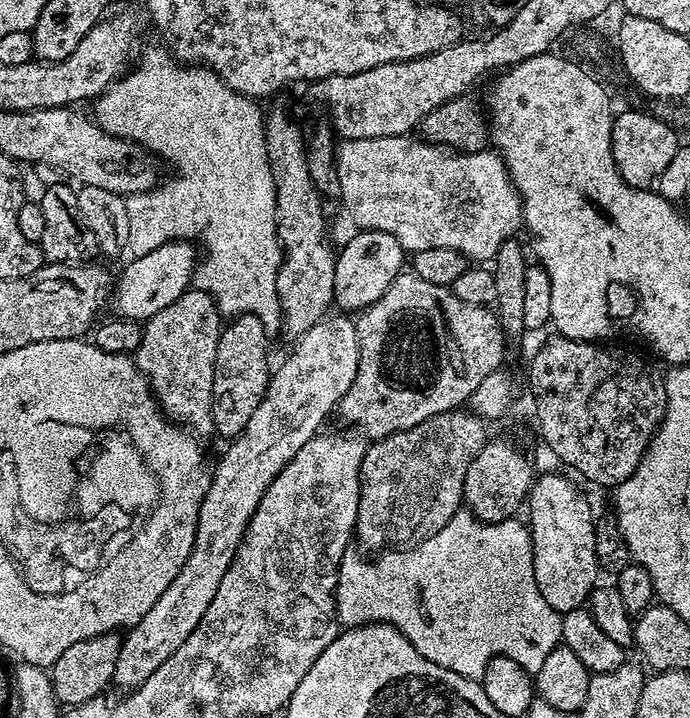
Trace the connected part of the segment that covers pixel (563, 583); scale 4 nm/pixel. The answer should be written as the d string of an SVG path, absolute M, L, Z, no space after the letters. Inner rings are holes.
M537 475L528 493L527 512L532 533L534 582L538 582L542 598L561 614L585 607L588 595L598 583L596 575L602 572L595 553L596 520L587 498L564 476Z

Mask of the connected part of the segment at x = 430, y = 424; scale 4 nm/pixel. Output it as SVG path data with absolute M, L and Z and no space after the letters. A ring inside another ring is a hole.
M457 410L443 412L418 426L410 426L410 430L395 432L369 443L360 471L360 501L354 533L358 544L360 540L359 547L379 554L385 550L411 548L438 534L438 530L442 530L442 526L446 526L446 522L461 511L466 470L470 470L470 462L474 462L478 450L482 450L490 436L484 428L487 428L485 421L479 416L472 415L468 410Z

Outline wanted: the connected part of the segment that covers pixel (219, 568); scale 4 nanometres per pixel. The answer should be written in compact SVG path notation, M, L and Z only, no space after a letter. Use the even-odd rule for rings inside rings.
M335 314L325 316L298 337L295 341L296 349L285 358L284 365L277 372L275 369L271 373L266 394L262 402L258 402L258 410L250 414L246 430L229 443L232 445L225 450L220 465L214 468L212 481L204 489L204 500L200 503L200 513L196 516L194 546L182 570L178 570L178 578L174 578L174 582L170 582L170 586L162 590L154 606L146 610L143 618L127 629L123 637L115 683L121 684L124 690L137 688L142 682L146 682L146 678L150 678L150 674L154 674L154 670L158 670L158 666L162 666L162 662L166 662L166 658L170 658L170 654L174 654L174 650L178 650L178 646L182 646L182 642L186 642L186 638L194 634L194 626L202 622L206 606L214 602L214 594L218 594L218 586L236 557L244 531L248 529L248 523L262 494L266 494L270 482L274 482L274 478L290 462L290 458L294 458L294 454L298 454L298 450L302 450L302 446L306 446L306 442L310 442L310 438L314 438L325 427L324 419L331 412L333 415L337 411L346 390L350 390L360 365L358 334L355 323L347 315L336 315L340 316Z

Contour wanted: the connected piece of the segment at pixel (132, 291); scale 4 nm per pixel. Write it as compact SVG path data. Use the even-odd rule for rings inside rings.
M174 240L167 244L133 255L132 261L115 277L110 292L110 308L121 320L143 322L149 320L158 310L166 310L183 292L189 291L193 283L193 272L198 263L198 252L191 243Z

